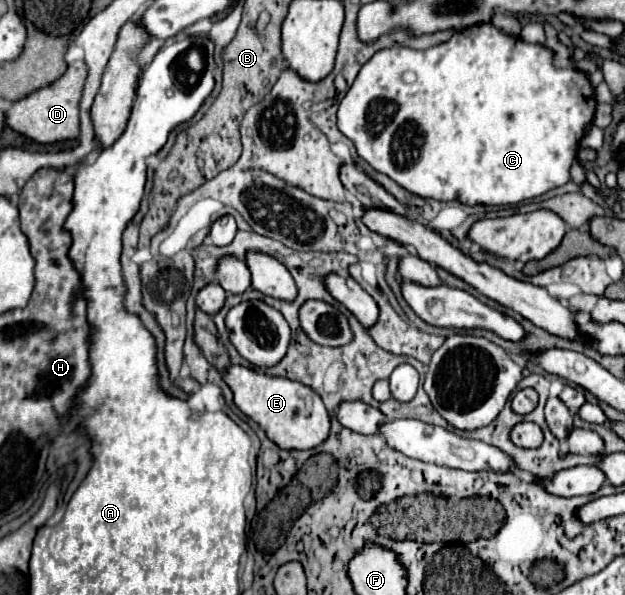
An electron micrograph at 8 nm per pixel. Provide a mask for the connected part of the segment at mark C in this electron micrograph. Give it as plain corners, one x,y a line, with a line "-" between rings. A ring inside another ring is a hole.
481,23
467,27
463,31
457,31
447,43
429,47
425,51
415,51
409,47
395,45
391,49
383,49
375,53
359,71
355,83
339,103
337,113
337,127
339,131
349,137
357,149
357,155
363,157
375,171
385,173
395,183
399,183
409,193
417,193
419,197
431,197
437,201
459,201
465,205
511,205
521,203
533,197
539,197
559,185
565,185
569,181
569,167
579,151
579,139
583,137
585,129
591,125
593,113
595,113
595,93
589,83
589,77
583,71
577,69
555,69
553,65
553,53
543,45
531,45
521,41
521,37
505,35
503,31
495,29
491,23
-
409,71
413,81
403,81
401,75

